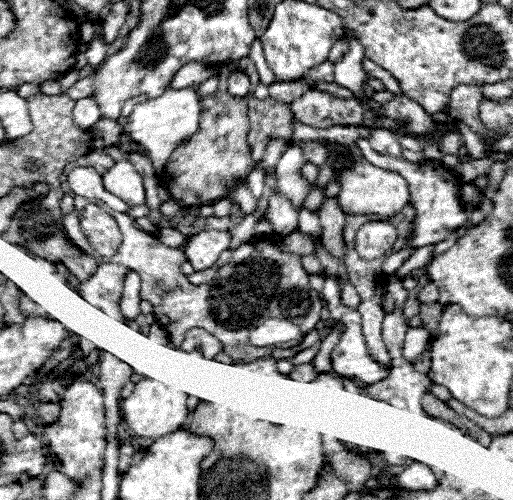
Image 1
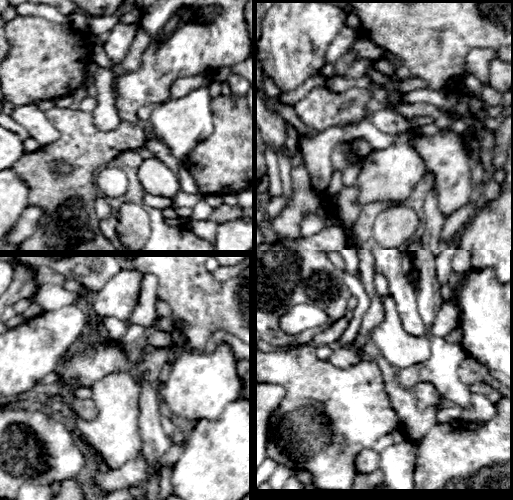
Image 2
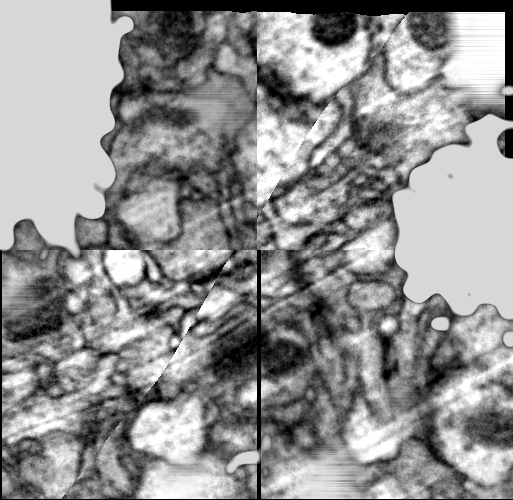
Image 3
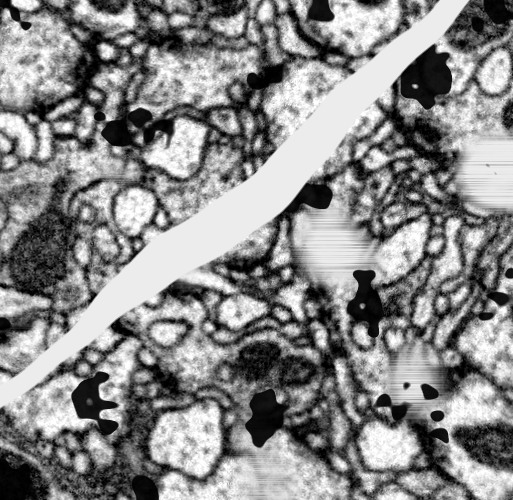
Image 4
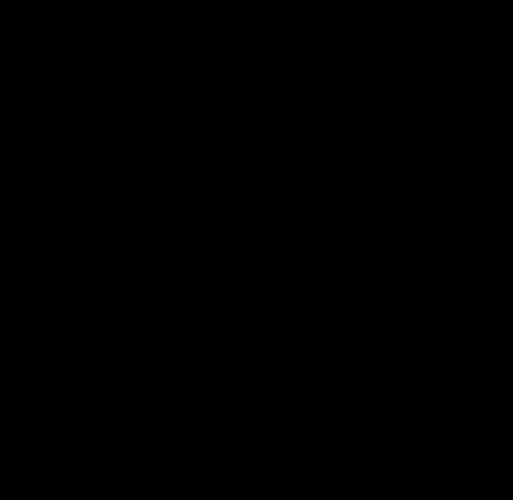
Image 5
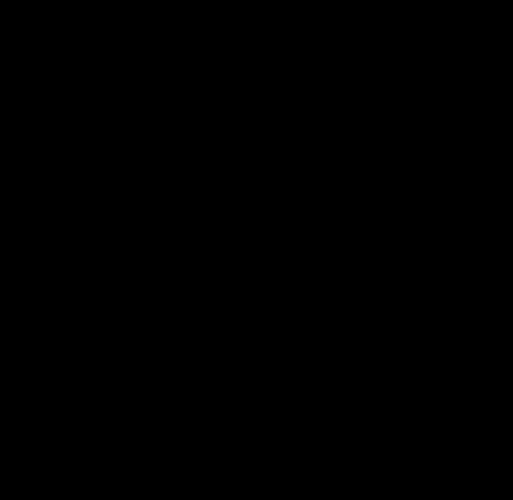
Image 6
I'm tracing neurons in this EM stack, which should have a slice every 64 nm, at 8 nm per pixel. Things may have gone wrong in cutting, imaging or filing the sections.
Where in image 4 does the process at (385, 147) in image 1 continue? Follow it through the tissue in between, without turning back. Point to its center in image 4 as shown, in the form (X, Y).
(395, 215)

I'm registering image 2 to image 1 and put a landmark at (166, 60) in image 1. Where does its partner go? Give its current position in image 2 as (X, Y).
(168, 76)

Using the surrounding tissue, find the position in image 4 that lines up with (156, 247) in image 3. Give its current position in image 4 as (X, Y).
(169, 185)

